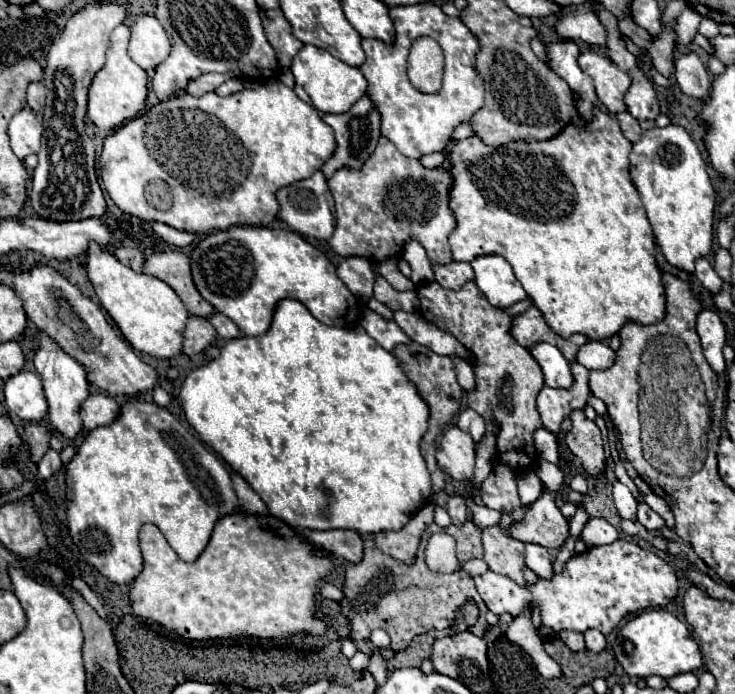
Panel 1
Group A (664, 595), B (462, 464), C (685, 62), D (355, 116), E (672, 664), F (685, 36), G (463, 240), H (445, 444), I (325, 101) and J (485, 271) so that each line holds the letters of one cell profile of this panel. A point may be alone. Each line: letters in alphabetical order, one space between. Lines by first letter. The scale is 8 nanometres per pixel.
A
B H
C
D
E
F
G
I
J

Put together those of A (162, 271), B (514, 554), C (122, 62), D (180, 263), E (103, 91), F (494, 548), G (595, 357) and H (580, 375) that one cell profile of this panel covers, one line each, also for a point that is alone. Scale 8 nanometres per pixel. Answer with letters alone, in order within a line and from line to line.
A D
B F
C E
G
H

